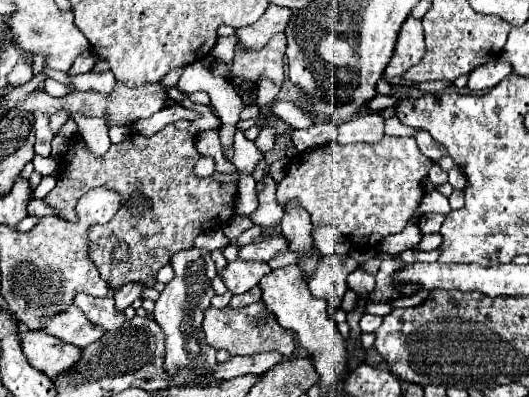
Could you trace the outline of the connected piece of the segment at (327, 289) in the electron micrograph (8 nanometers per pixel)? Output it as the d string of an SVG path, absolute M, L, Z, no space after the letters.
M350 254L322 256L314 276L308 280L308 290L314 298L326 298L330 316L342 306L342 298L348 290L346 276L358 268L358 262Z

